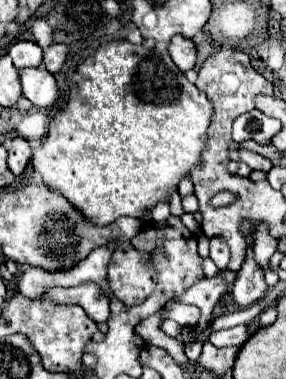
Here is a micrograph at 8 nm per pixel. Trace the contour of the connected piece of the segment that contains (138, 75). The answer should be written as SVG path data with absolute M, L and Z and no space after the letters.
M112 40L78 66L68 100L52 114L48 134L34 152L32 166L50 188L62 192L70 204L100 226L112 224L120 216L140 218L158 200L168 200L170 192L178 188L178 180L200 164L210 116L208 96L188 82L166 52L158 48L142 50L126 40Z

